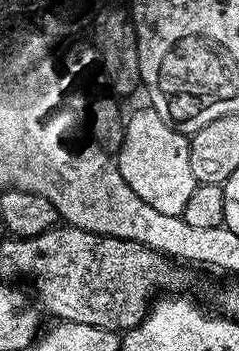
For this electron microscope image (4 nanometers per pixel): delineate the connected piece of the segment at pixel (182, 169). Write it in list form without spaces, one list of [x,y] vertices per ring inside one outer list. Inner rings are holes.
[[[151,107],[136,109],[131,114],[127,114],[124,123],[124,138],[122,147],[114,154],[114,160],[122,179],[126,179],[126,184],[130,186],[130,191],[142,199],[142,203],[150,203],[154,211],[162,211],[162,215],[174,215],[183,217],[186,211],[186,202],[190,200],[190,195],[198,182],[194,179],[194,171],[190,171],[190,140],[185,134],[179,133],[158,111]]]

